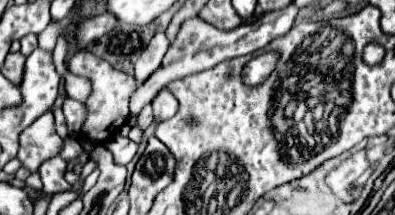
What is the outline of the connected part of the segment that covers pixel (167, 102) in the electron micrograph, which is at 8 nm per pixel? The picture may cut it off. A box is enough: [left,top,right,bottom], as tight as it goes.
[151,89,179,123]

